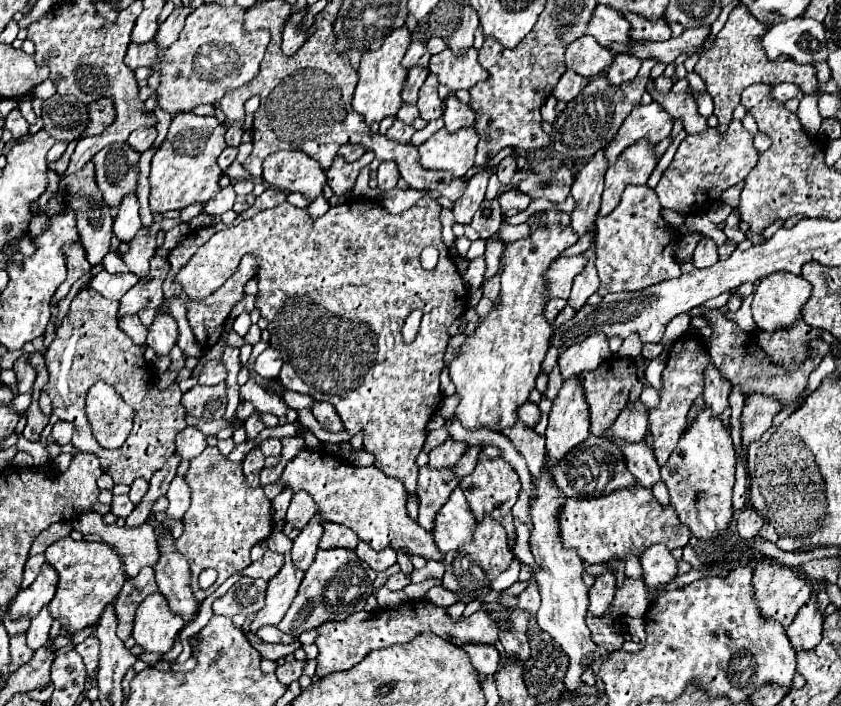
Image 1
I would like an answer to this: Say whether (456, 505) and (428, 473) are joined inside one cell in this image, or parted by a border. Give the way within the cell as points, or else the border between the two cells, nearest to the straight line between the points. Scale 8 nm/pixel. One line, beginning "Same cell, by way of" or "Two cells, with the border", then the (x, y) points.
Two cells, with the border (432, 533), (435, 529), (437, 514), (447, 503), (453, 490), (459, 487)

